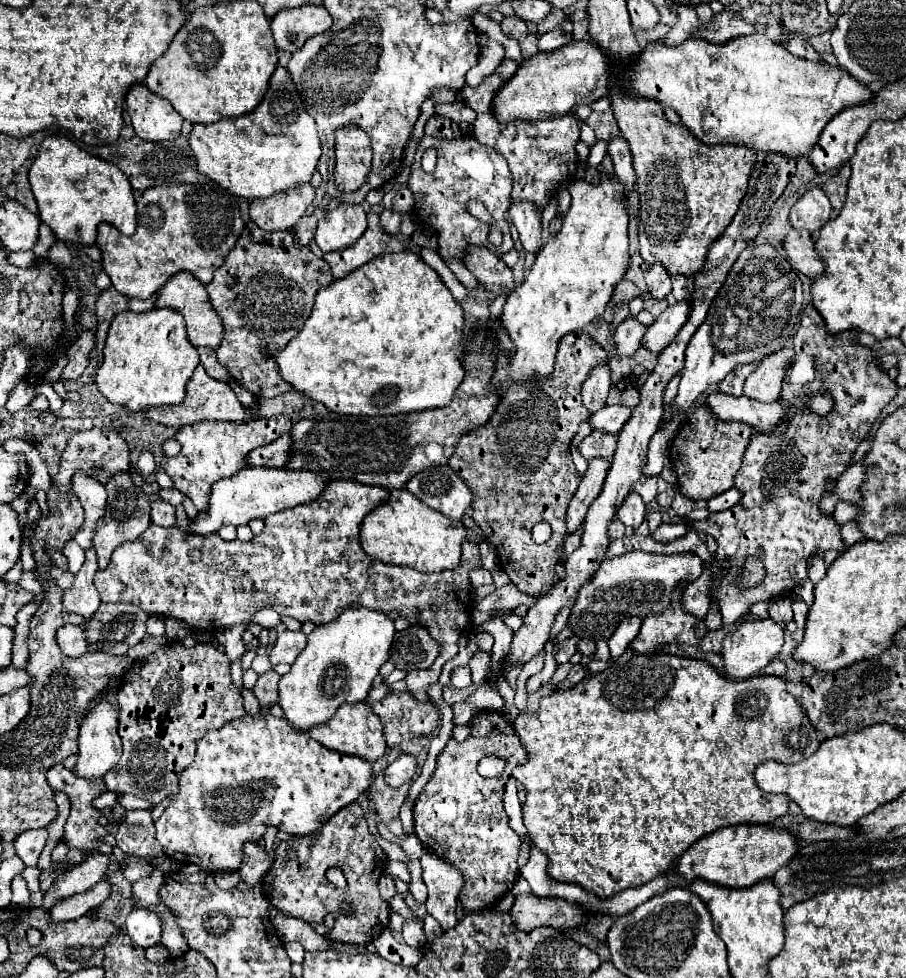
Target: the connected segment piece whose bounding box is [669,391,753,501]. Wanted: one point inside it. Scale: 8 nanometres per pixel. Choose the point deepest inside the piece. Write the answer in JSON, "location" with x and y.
{"location":[707,453]}

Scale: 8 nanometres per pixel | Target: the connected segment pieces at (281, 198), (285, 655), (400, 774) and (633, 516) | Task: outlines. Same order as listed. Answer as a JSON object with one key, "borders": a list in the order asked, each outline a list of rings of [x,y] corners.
{"borders":[[[[307,183],[299,189],[267,197],[265,201],[251,201],[249,215],[263,231],[287,231],[303,217],[313,197],[315,189]]],[[[279,631],[279,637],[269,653],[269,661],[271,665],[279,665],[279,663],[293,663],[297,659],[297,655],[305,649],[307,637],[301,631]]],[[[401,755],[399,759],[395,759],[393,763],[387,765],[385,783],[389,787],[401,787],[401,785],[411,783],[411,779],[415,775],[415,767],[417,767],[417,761],[413,755]]],[[[631,491],[625,501],[621,503],[621,507],[617,509],[617,519],[623,523],[623,525],[629,525],[629,527],[639,527],[645,519],[645,503],[641,499],[641,495],[637,491]]]]}

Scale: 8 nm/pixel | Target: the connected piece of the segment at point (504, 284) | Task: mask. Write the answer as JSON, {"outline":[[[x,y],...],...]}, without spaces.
{"outline":[[[469,247],[463,263],[477,277],[477,281],[485,291],[493,295],[505,295],[505,297],[509,297],[511,291],[515,291],[511,267],[507,267],[491,251],[483,247]]]}

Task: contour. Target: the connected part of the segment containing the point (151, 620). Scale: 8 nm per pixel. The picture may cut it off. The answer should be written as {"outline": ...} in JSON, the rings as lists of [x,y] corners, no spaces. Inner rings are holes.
{"outline":[[[149,615],[147,617],[147,635],[151,635],[151,637],[165,635],[165,621],[159,615]]]}

